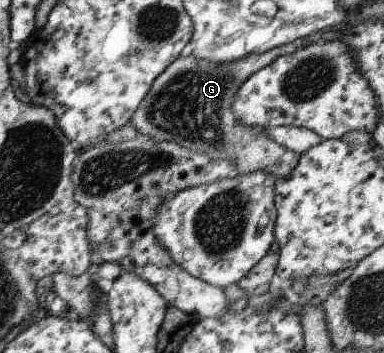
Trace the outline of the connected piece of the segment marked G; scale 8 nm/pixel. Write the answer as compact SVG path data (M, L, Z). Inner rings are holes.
M292 41L255 56L240 57L223 64L196 61L193 54L186 57L177 56L155 77L128 122L133 125L137 134L147 136L153 141L173 142L185 149L205 154L207 157L227 160L234 165L234 173L245 175L254 170L264 170L274 177L286 178L291 173L291 169L297 165L300 154L270 141L265 129L243 125L238 117L234 116L232 101L237 89L250 75L271 63L276 57L295 51L301 43L302 41Z

